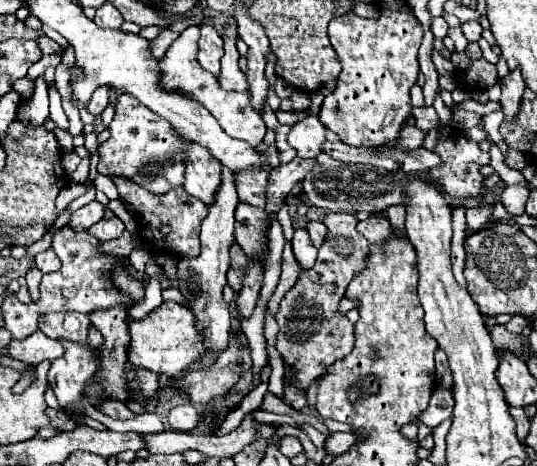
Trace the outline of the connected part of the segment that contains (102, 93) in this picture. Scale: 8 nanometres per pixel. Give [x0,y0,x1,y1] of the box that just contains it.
[88,86,108,118]

